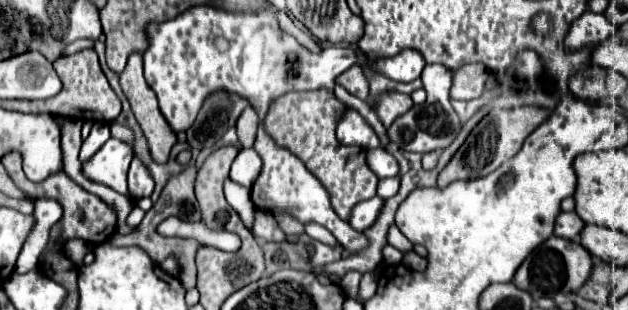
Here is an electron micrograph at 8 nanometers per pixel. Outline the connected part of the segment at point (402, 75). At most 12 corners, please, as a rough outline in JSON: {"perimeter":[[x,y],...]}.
{"perimeter":[[412,48],[366,66],[398,80],[420,78],[426,62]]}

